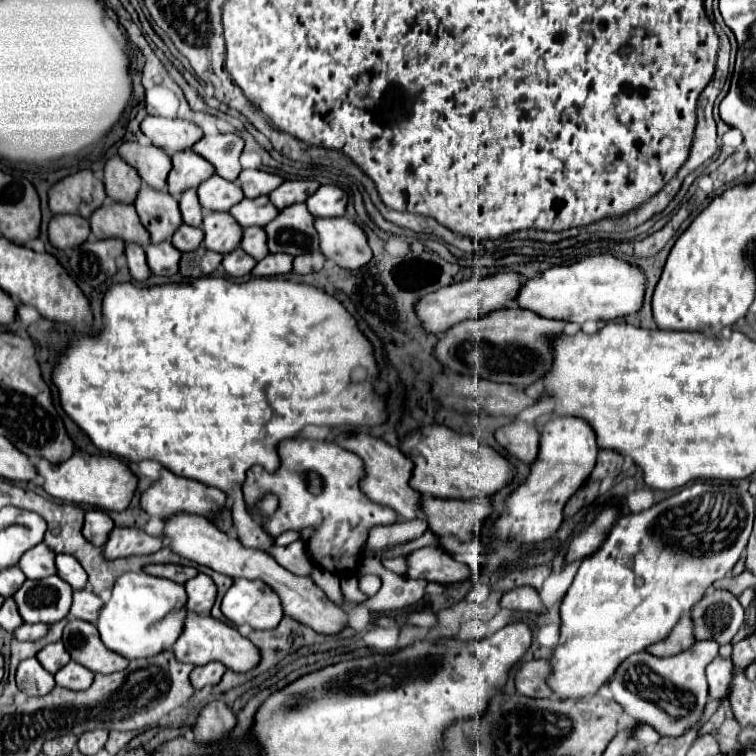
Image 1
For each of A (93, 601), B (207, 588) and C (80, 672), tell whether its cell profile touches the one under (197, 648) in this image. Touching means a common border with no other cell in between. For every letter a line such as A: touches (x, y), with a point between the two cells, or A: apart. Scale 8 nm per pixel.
A: apart
B: touches (198, 613)
C: apart

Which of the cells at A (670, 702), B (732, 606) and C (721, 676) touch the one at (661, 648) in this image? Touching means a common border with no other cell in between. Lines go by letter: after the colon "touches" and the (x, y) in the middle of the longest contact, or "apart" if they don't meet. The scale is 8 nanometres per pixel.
A: touches (671, 655)
B: touches (694, 626)
C: apart

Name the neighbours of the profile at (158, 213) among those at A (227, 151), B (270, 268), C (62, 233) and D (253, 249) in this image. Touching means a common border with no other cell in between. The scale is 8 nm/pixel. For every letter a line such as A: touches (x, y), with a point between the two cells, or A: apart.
A: apart
B: apart
C: apart
D: apart

